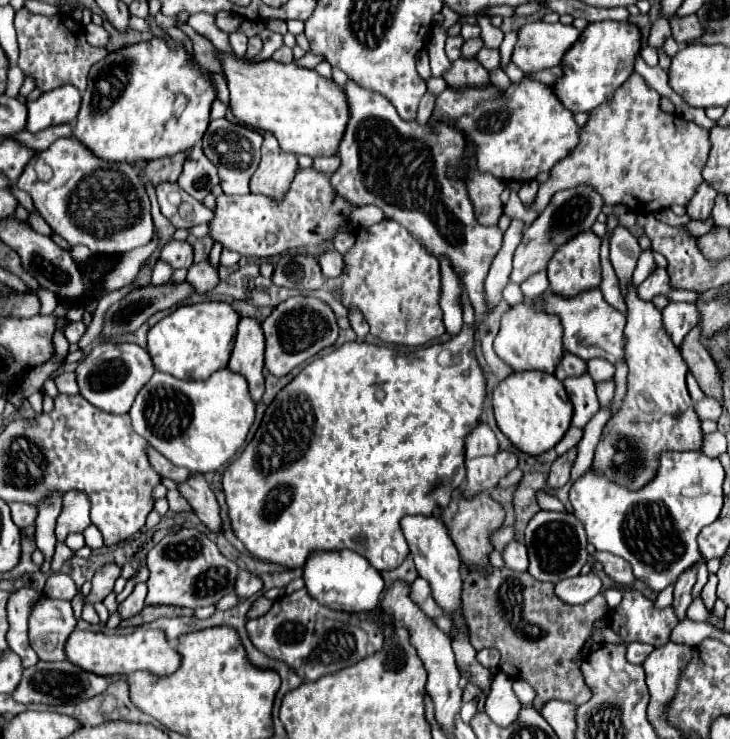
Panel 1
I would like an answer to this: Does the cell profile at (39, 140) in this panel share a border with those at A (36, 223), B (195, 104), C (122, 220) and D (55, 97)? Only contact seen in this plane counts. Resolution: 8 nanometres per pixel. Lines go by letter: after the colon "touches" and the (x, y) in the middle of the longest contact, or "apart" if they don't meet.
A: apart
B: touches (72, 130)
C: touches (53, 142)
D: touches (48, 126)

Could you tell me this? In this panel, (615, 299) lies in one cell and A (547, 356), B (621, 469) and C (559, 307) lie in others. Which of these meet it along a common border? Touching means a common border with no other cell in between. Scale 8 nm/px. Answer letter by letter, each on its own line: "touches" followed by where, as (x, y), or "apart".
A: apart
B: touches (626, 306)
C: touches (609, 303)

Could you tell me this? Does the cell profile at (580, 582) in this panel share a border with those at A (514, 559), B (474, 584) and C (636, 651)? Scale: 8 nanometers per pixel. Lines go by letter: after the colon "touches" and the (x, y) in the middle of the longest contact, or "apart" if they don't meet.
A: apart
B: touches (572, 604)
C: apart

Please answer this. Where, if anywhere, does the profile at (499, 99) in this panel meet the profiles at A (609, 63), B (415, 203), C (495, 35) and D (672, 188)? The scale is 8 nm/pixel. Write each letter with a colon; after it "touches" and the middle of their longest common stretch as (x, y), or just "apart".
A: touches (561, 102)
B: touches (450, 125)
C: apart
D: touches (569, 151)

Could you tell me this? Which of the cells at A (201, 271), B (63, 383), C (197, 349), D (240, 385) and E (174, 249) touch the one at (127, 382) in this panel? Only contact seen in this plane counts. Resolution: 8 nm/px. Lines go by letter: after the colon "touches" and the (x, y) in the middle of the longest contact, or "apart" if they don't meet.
A: apart
B: touches (76, 382)
C: touches (151, 359)
D: touches (139, 391)
E: apart

